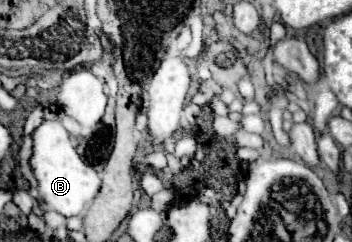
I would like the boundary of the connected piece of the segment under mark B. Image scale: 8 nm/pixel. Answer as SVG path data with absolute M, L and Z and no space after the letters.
M42 120L42 124L34 128L30 136L32 136L30 168L34 172L34 178L38 180L38 192L42 202L66 218L84 214L84 208L94 200L94 194L98 194L100 190L98 172L78 156L66 128L60 122Z

